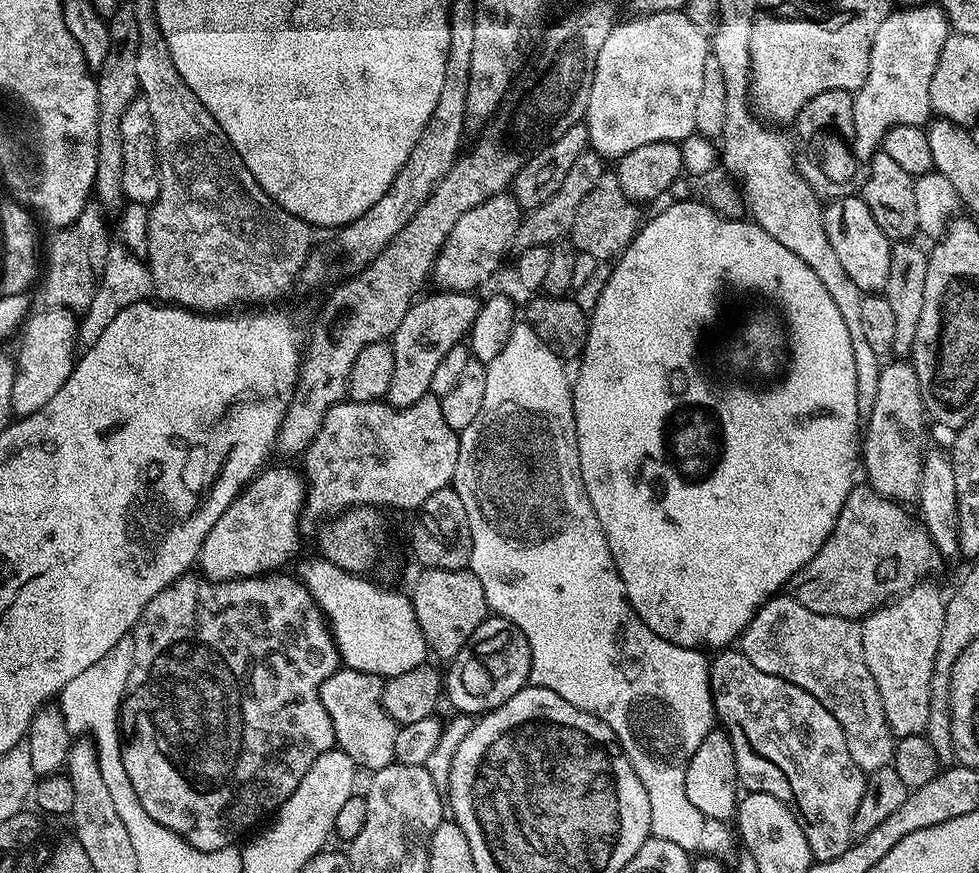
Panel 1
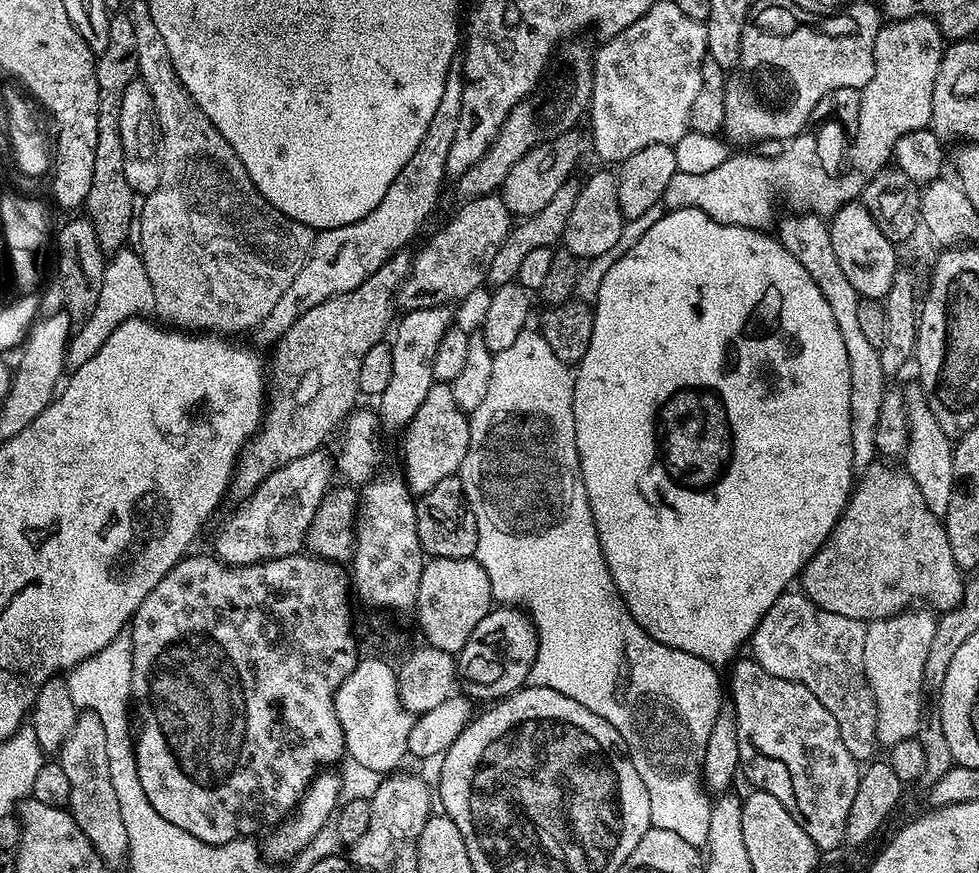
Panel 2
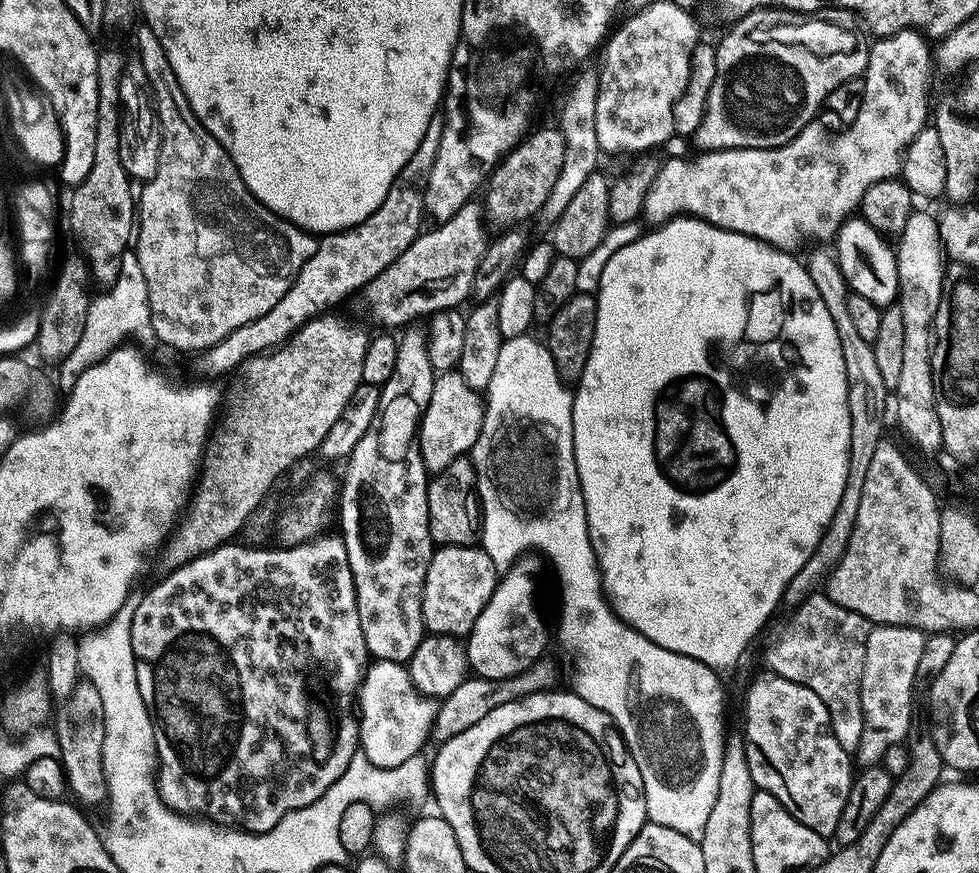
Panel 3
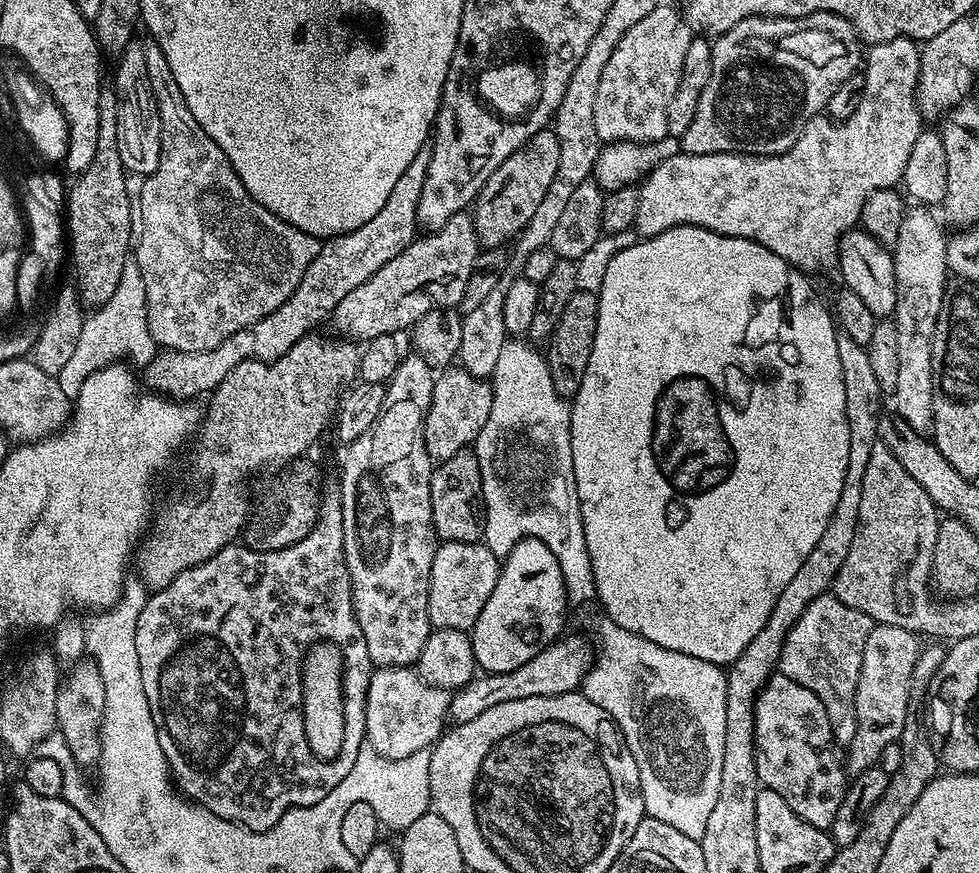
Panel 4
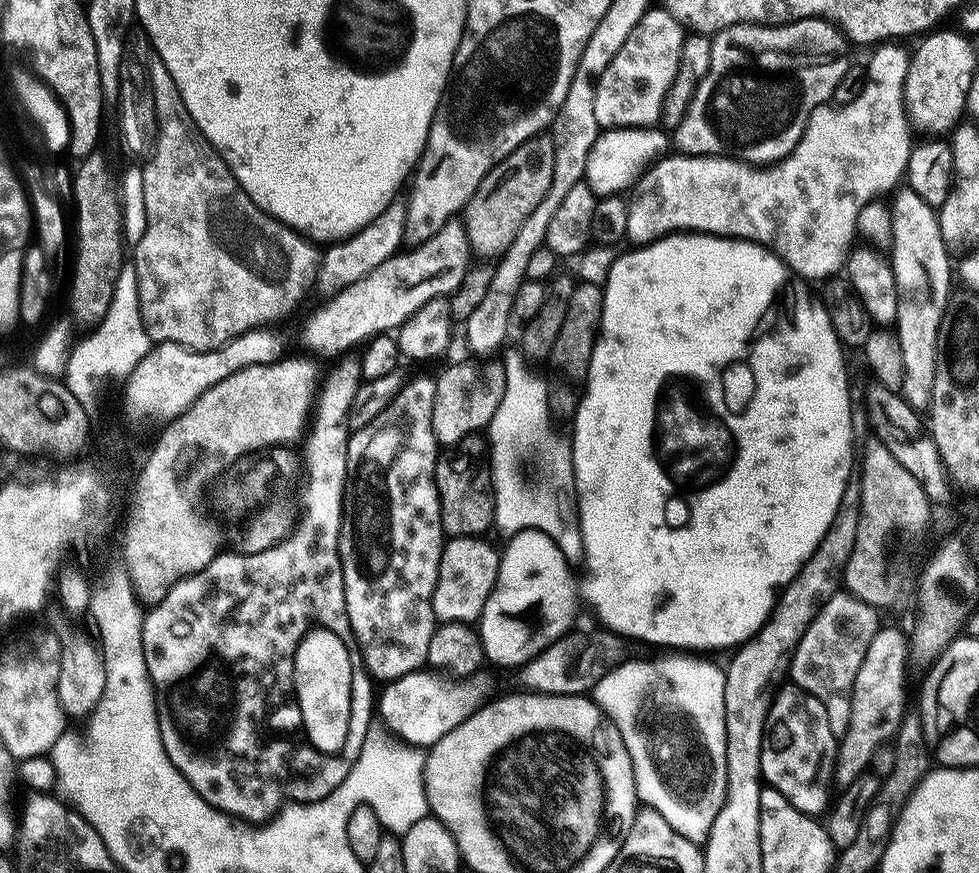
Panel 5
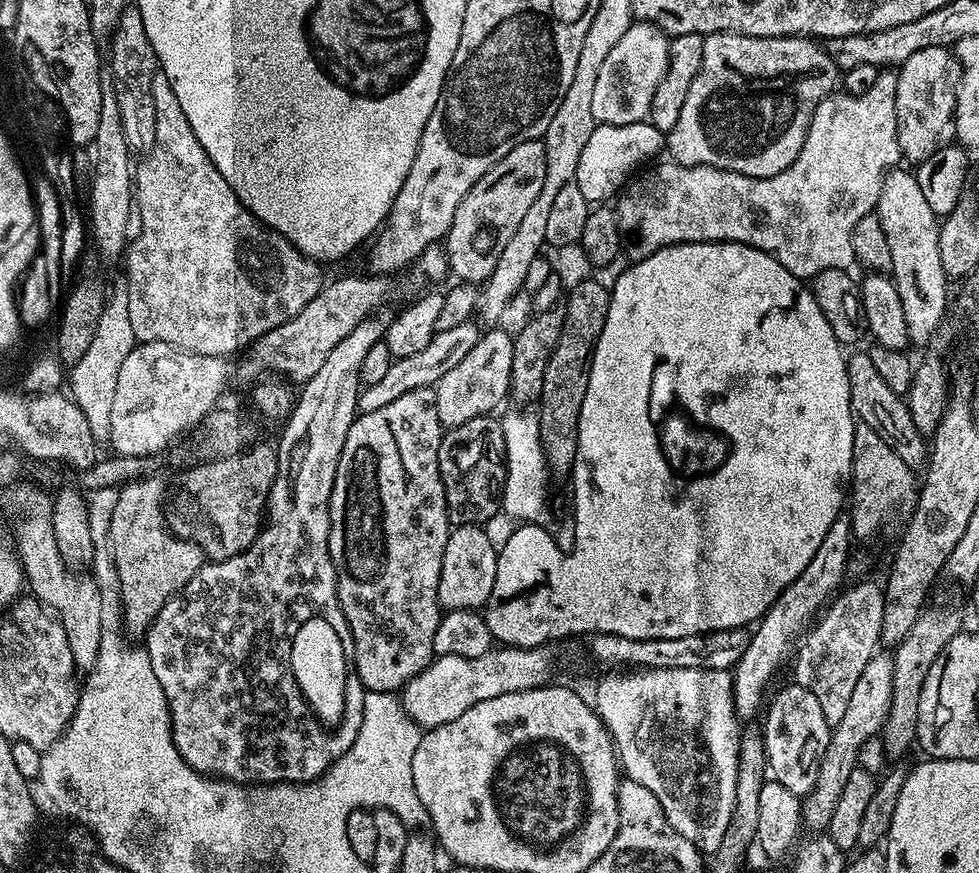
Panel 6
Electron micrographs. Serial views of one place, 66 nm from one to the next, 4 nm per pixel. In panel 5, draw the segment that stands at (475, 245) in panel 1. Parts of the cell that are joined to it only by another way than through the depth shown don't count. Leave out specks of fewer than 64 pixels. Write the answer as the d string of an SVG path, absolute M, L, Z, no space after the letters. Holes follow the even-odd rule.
M456 218L450 219L446 222L446 226L442 226L442 230L438 230L438 234L434 234L426 242L398 251L395 256L386 258L382 266L374 266L374 270L370 270L366 278L358 278L358 282L346 286L346 290L336 292L325 299L323 301L325 304L321 308L314 309L304 324L304 344L313 352L311 353L313 357L336 356L339 352L354 347L355 344L363 345L371 341L373 336L391 333L399 329L400 325L407 322L422 306L426 306L426 302L439 296L451 297L452 293L458 290L469 267L470 249L463 223Z

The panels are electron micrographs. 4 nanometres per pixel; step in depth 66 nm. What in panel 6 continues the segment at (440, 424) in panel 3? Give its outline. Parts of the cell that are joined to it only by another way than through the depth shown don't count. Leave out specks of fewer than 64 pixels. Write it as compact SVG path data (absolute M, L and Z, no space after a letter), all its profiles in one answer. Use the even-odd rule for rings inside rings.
M492 326L481 335L480 341L449 370L436 385L436 405L438 418L445 429L462 426L462 422L470 422L470 418L487 416L495 413L496 407L510 396L512 379L510 366L514 362L514 336L510 331L503 332L503 327Z

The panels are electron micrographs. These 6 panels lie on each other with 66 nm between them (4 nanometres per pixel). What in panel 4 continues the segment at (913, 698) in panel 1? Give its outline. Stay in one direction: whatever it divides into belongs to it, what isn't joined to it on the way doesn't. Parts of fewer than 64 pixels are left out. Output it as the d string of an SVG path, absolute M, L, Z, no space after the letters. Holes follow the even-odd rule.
M876 624L870 630L854 694L856 733L852 741L846 745L846 768L849 773L855 774L869 766L879 765L882 750L897 743L902 730L907 726L910 719L910 678L914 662L922 651L922 644L916 640L919 640L917 633L902 630L898 626Z

